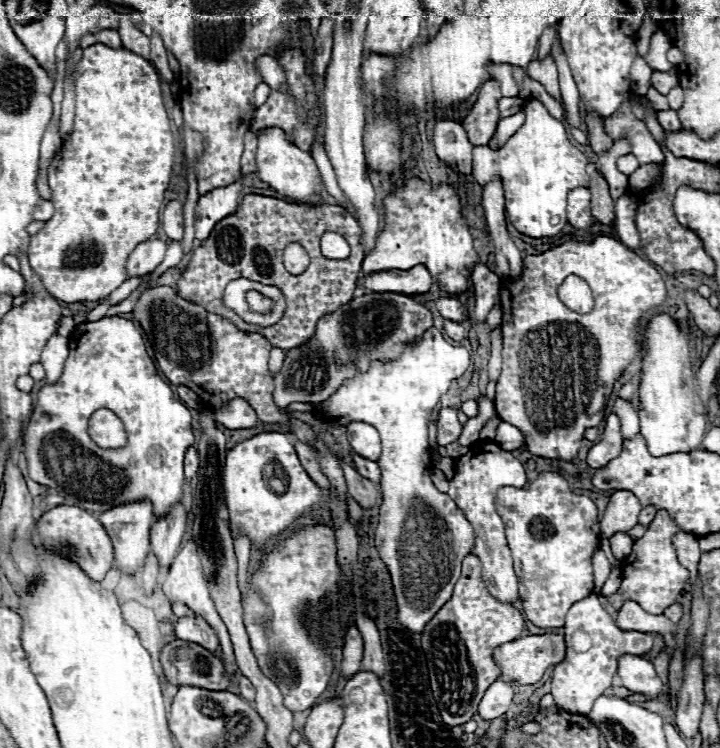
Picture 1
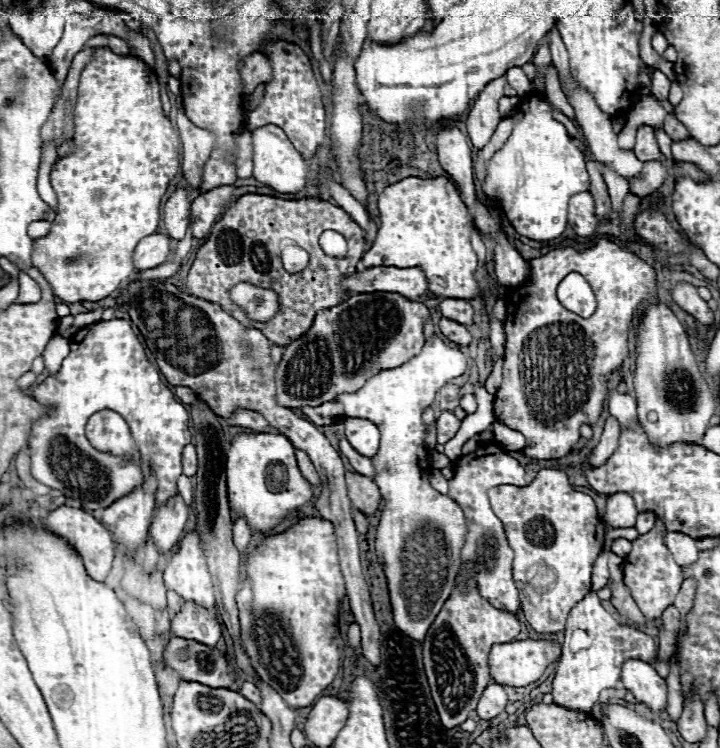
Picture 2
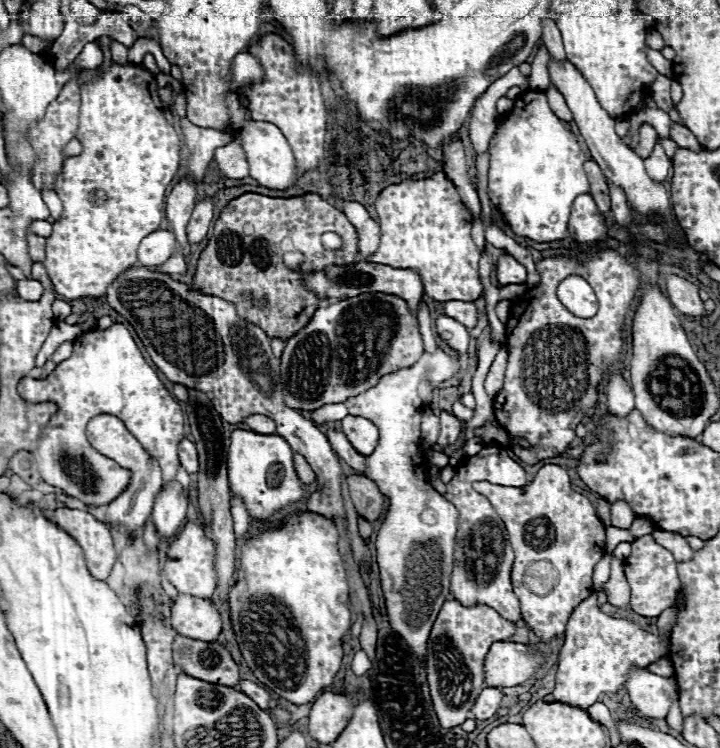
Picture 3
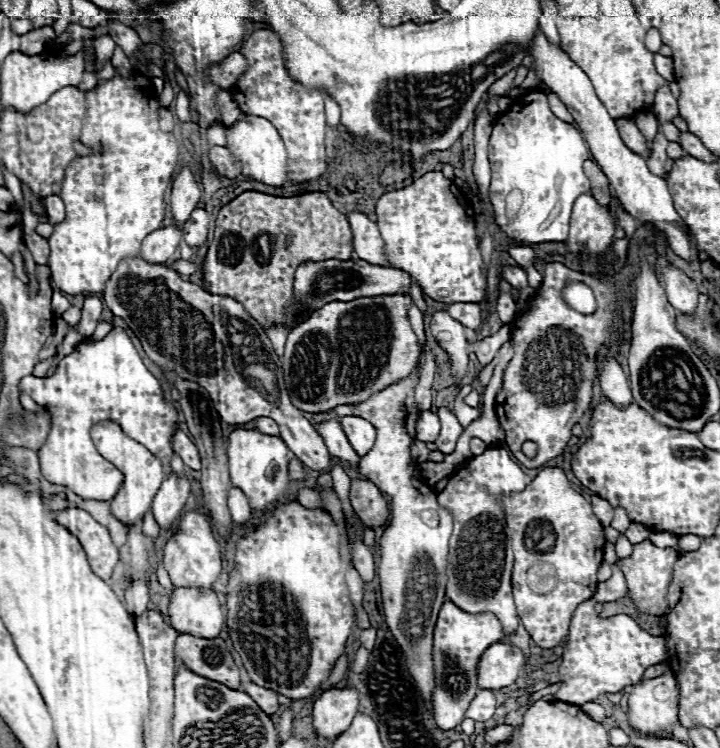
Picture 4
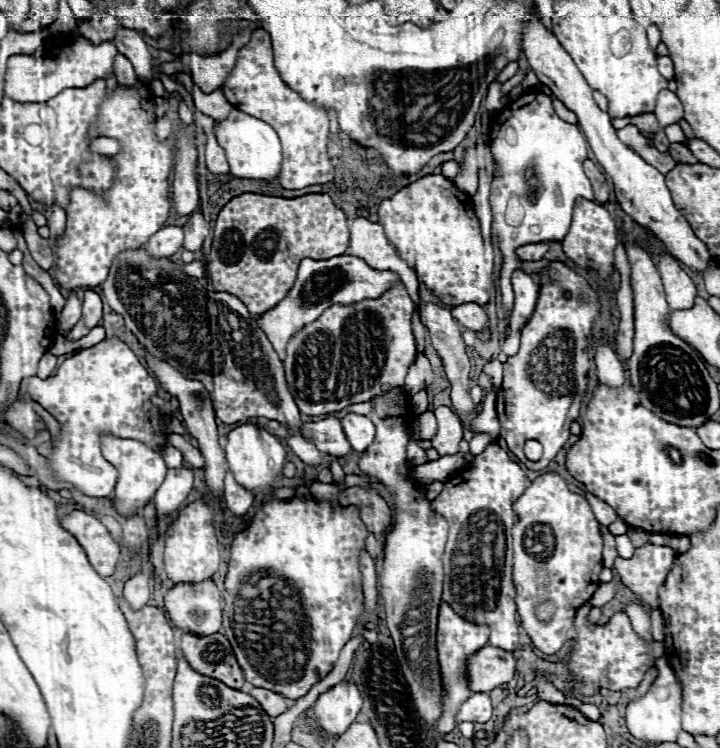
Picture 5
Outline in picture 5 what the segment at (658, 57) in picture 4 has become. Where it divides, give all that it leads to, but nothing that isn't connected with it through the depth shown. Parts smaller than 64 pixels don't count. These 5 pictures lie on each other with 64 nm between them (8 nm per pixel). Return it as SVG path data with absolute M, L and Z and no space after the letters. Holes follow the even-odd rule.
M658 56L658 70L666 80L674 78L674 66L672 66L672 60L668 56Z

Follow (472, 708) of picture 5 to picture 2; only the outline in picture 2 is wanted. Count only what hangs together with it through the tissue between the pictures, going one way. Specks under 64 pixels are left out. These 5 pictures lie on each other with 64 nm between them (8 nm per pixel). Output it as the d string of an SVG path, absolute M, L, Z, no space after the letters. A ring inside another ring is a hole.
M490 684L480 702L478 702L478 708L476 708L476 714L482 718L482 720L492 720L496 718L498 714L502 714L506 710L506 704L508 704L508 694L504 690L502 684Z

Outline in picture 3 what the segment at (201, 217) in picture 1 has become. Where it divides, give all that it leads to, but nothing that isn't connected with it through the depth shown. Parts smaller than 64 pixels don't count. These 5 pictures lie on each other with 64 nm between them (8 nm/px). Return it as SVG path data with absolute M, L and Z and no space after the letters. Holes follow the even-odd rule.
M204 198L204 200L196 202L196 208L194 208L192 218L188 222L188 240L190 242L204 240L212 218L214 218L214 202L212 202L212 198Z

